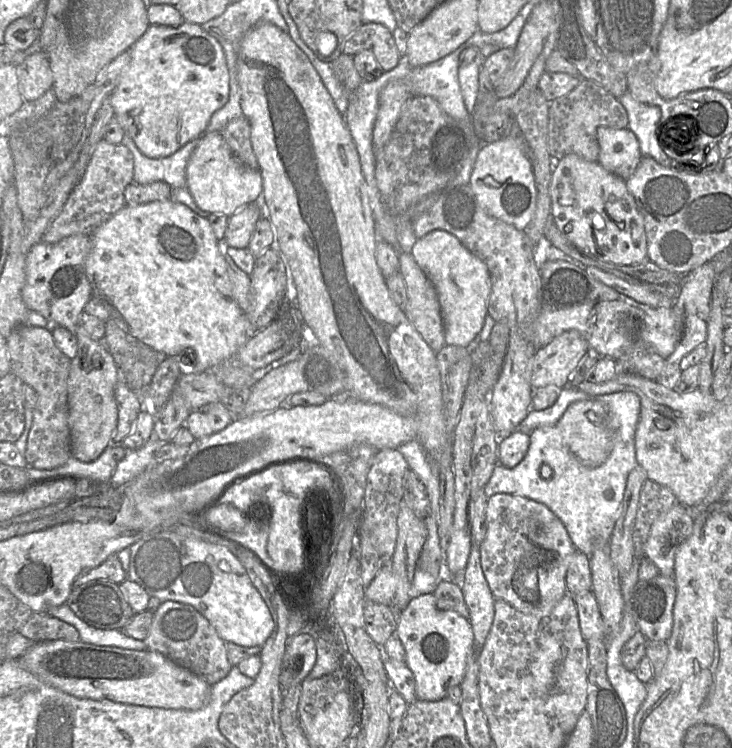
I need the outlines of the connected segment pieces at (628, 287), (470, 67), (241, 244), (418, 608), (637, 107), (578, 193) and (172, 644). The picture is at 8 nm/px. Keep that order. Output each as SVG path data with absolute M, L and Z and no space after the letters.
M582 266L594 278L603 284L613 288L617 292L624 294L639 303L649 305L651 307L668 307L672 306L675 300L652 290L650 287L630 283L626 280L618 278L610 273L599 270L592 266Z
M486 45L471 63L459 67L458 81L465 107L470 113L473 112L476 106L479 93L479 72L483 67L484 60L498 50L499 48L494 45Z
M248 204L229 216L221 244L236 249L247 248L256 224L262 216L262 209L258 204Z
M425 593L410 599L399 615L395 633L405 649L405 662L415 678L417 700L444 699L451 687L461 684L474 643L468 618L453 610L439 608L434 594Z
M629 91L624 93L619 101L627 109L628 128L636 135L642 156L652 157L665 167L681 166L670 158L659 144L657 129L661 120L660 108L635 100Z
M574 153L556 161L550 196L555 224L582 253L619 265L649 260L644 218L627 189L626 180L609 172L597 161L585 160Z
M162 602L153 612L152 624L144 643L146 649L164 655L210 685L225 678L232 667L227 657L226 642L200 612L184 603Z

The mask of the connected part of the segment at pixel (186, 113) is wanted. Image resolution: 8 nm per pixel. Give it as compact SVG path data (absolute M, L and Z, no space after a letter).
M149 25L129 49L131 60L109 95L114 117L148 158L172 155L206 131L212 115L229 99L229 71L219 42L200 25Z

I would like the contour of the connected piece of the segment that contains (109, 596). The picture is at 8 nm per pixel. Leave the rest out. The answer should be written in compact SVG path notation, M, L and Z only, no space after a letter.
M105 579L72 588L65 603L81 620L98 629L120 630L135 614L120 585Z

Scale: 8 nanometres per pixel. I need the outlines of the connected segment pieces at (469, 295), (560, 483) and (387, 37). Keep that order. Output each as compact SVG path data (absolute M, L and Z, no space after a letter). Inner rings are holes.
M441 229L418 238L412 255L436 290L446 344L472 346L483 327L488 310L491 279L487 265L470 252L457 237Z
M565 387L556 402L544 409L530 409L517 430L530 434L530 445L524 459L514 468L499 464L484 487L487 497L496 493L508 493L527 497L549 507L564 524L575 549L588 557L596 547L608 547L614 526L621 513L628 475L637 465L635 432L641 409L640 397L634 392L619 391L589 396L578 388ZM596 399L604 404L615 431L612 451L607 460L598 467L583 465L564 444L557 421L574 402ZM547 464L552 469L548 478L540 475L540 468ZM606 489L612 489L613 497L606 499Z
M363 23L342 47L342 53L351 56L362 50L373 52L384 72L395 68L401 60L392 33L381 24Z

